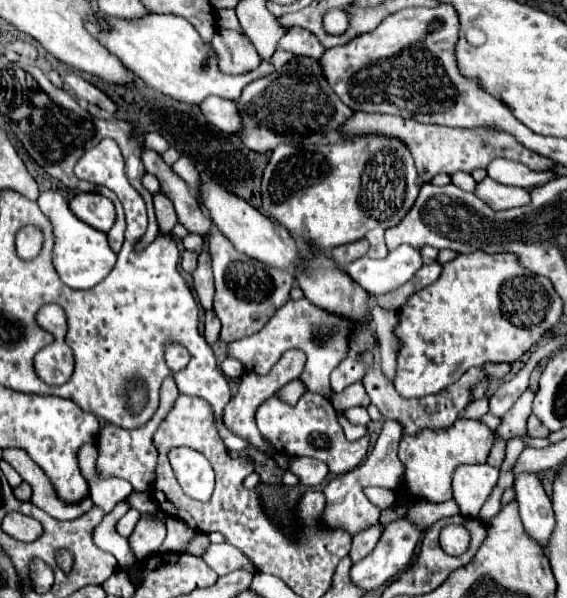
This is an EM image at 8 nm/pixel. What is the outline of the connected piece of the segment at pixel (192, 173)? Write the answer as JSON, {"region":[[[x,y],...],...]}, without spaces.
{"region":[[[180,157],[174,165],[172,165],[172,169],[188,183],[188,187],[192,189],[192,193],[196,193],[196,187],[200,187],[200,175],[198,175],[198,171],[196,171],[196,167],[192,165],[192,161],[188,159],[188,157]]]}

